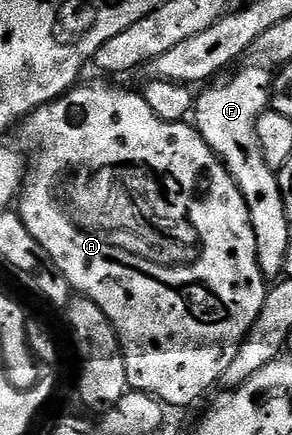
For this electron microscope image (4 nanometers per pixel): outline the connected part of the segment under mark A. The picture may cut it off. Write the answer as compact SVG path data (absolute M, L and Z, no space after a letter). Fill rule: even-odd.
M96 82L93 86L77 84L53 102L40 106L27 118L22 126L36 149L36 155L30 158L30 165L24 175L24 184L18 195L18 213L22 224L30 228L30 236L42 244L48 258L62 272L69 287L79 297L94 300L98 308L110 320L116 329L120 341L120 349L124 351L126 364L126 380L132 390L149 394L163 402L165 407L192 406L215 382L224 377L226 368L238 356L238 348L244 337L250 332L254 320L258 320L258 312L262 312L262 304L270 289L262 268L258 268L258 252L254 240L254 228L250 224L250 208L246 208L246 200L234 184L216 153L208 147L206 140L197 134L195 125L187 121L163 122L154 112L150 112L150 104L146 104L143 93L131 94L120 86L107 86L104 82Z

